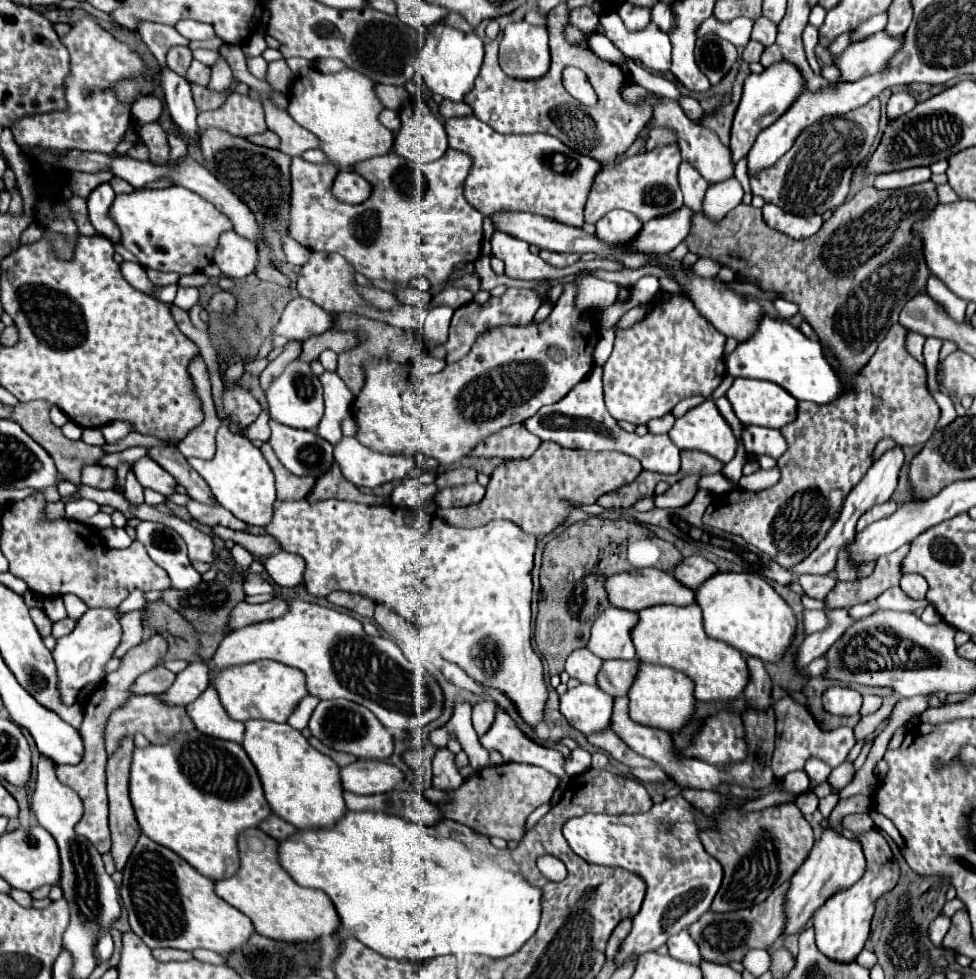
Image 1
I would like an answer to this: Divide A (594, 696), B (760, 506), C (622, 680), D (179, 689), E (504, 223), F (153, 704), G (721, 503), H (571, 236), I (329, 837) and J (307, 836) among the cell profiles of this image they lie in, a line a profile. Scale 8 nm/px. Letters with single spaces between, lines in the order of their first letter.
A
B G
C
D
E H
F
I J

